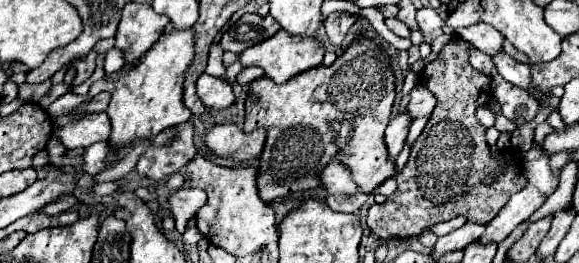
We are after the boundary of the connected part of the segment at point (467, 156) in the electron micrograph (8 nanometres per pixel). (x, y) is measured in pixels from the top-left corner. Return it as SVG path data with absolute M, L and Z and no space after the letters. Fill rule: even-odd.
M458 39L454 43L448 43L442 49L440 59L436 59L424 67L422 85L436 97L438 103L430 115L430 121L426 123L422 135L416 139L404 171L396 175L398 189L388 197L388 201L384 205L374 203L368 209L368 227L380 239L412 237L412 235L418 235L422 229L426 229L434 223L448 221L448 219L458 217L458 215L464 215L470 223L490 223L496 217L496 213L508 203L508 199L528 183L522 167L518 163L514 163L514 161L520 161L518 159L520 155L516 151L508 149L508 151L498 153L498 157L492 157L488 151L488 143L484 139L486 129L478 123L474 111L480 103L478 101L480 97L482 97L482 103L486 103L492 97L490 77L476 71L468 63L468 43L466 41ZM486 175L494 175L492 185L482 183L482 177L486 177Z

